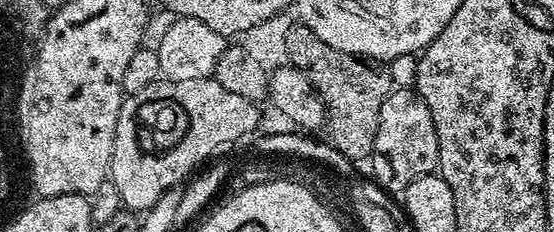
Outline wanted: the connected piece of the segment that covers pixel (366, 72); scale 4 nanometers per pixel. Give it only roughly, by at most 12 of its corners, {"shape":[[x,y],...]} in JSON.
{"shape":[[308,26],[286,59],[326,103],[325,131],[353,162],[371,155],[385,67],[335,50]]}

